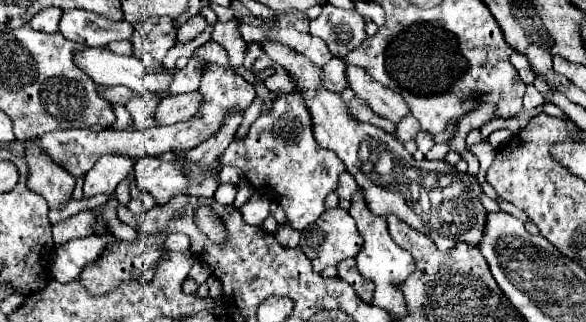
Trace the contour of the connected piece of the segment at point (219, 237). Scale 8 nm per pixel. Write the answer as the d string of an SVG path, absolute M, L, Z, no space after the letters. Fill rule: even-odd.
M199 207L195 219L197 219L199 229L203 229L203 233L211 237L211 241L217 241L217 243L225 241L225 229L221 229L221 221L213 215L209 207Z

